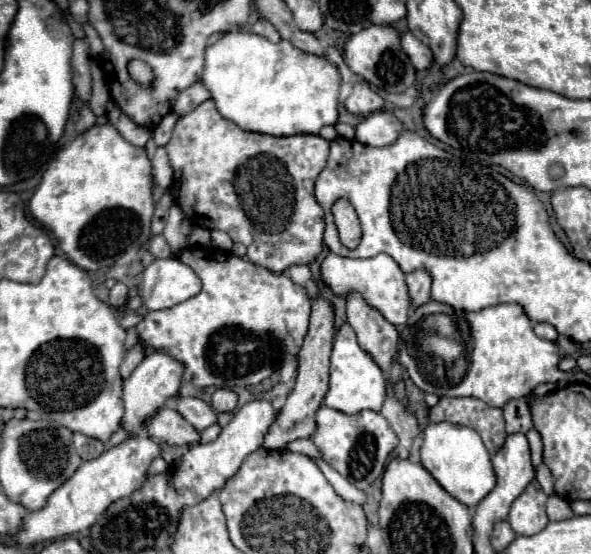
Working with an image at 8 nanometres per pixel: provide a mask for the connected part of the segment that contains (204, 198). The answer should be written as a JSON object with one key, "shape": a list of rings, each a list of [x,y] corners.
{"shape":[[[205,100],[191,114],[177,120],[171,140],[165,146],[175,170],[175,182],[171,186],[173,198],[191,224],[223,230],[233,242],[247,246],[247,258],[257,266],[283,272],[293,264],[309,264],[321,252],[325,230],[323,210],[315,198],[315,180],[327,166],[329,144],[329,140],[315,134],[265,136],[245,132],[235,122],[225,120],[211,100]]]}

